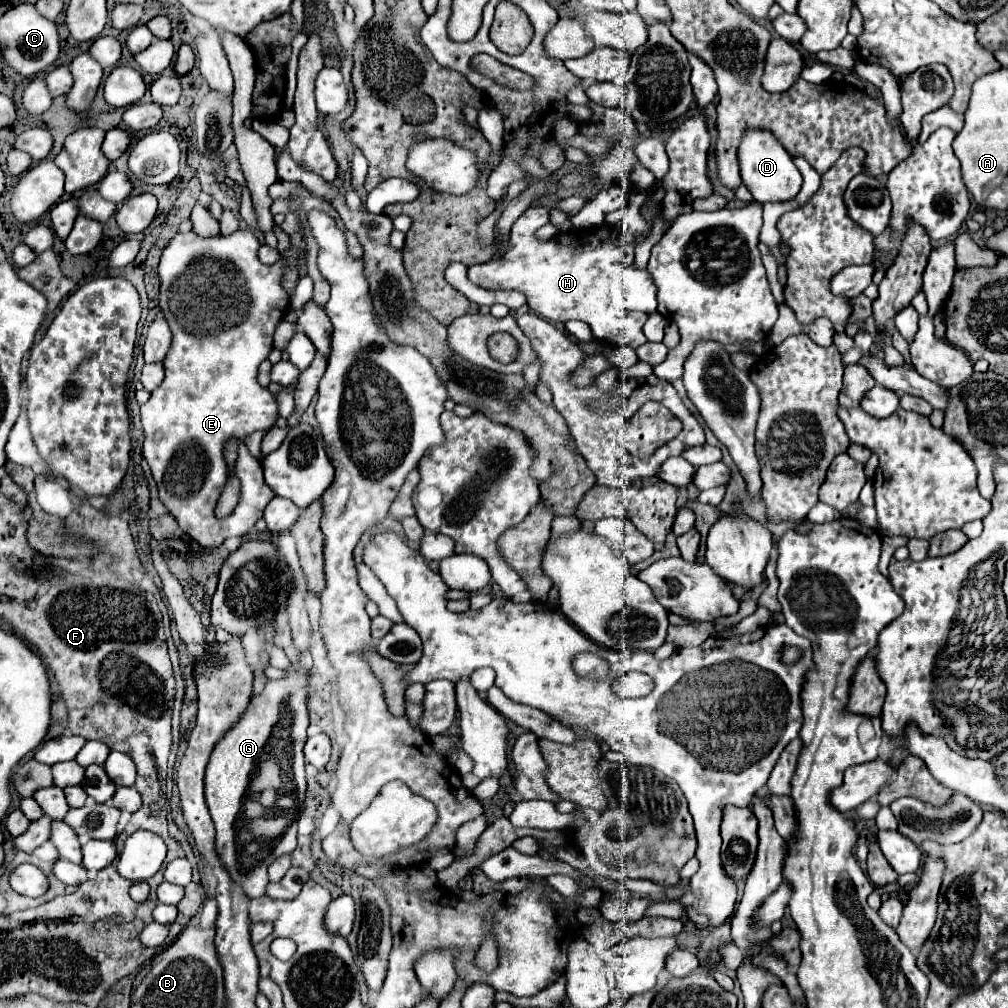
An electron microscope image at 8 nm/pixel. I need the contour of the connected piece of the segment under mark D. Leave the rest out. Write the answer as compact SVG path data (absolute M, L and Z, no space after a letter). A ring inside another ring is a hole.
M747 130L743 136L743 142L739 146L739 166L741 166L741 178L743 184L753 194L753 200L765 204L765 202L787 202L793 200L803 184L803 178L793 164L787 150L777 142L777 138L771 132L765 130Z

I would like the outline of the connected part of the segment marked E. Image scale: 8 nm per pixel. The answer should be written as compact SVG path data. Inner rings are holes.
M235 230L225 238L199 238L193 232L187 232L175 234L175 238L163 250L159 262L159 304L171 328L173 342L167 358L163 360L165 380L141 406L141 424L145 430L143 456L157 482L159 498L165 508L177 518L181 530L185 530L185 534L205 548L221 546L233 536L247 536L263 516L265 506L275 496L263 480L261 462L249 454L243 440L257 430L269 430L277 418L273 394L257 384L257 368L273 348L273 332L289 308L289 298L281 288L281 260L273 266L265 266L259 262L257 250L259 240L251 230ZM231 438L239 440L239 456L233 474L241 480L241 498L233 514L217 518L215 504L231 474L223 458L225 444Z

